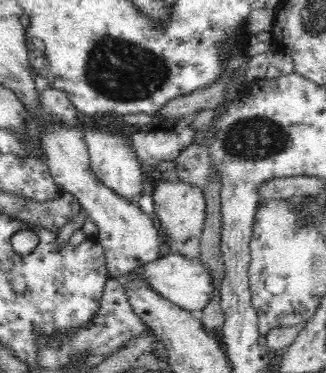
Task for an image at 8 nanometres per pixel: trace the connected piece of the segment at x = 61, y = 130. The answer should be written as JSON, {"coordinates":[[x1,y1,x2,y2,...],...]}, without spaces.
{"coordinates":[[63,123,45,125,44,130,40,134,40,139,51,177,64,193,73,194,78,199,88,214,88,220,97,225,97,242,103,249,106,269,110,276,121,278,131,270,157,260,164,253,164,242,159,240,159,232,153,226,151,216,141,210,140,196,133,201,127,201,97,179,91,169,83,130]]}

